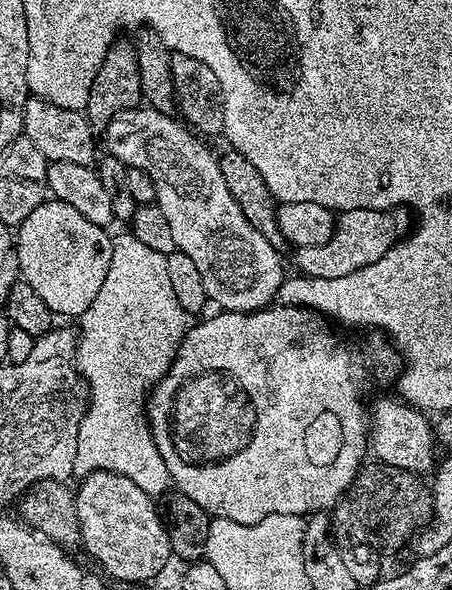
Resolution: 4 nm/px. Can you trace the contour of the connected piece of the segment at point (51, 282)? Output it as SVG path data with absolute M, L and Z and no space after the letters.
M43 200L22 220L16 229L16 269L21 280L32 287L32 291L41 299L50 312L55 315L70 317L80 315L90 305L99 291L99 285L108 271L110 255L108 237L105 237L103 226L84 219L72 207L63 201Z

